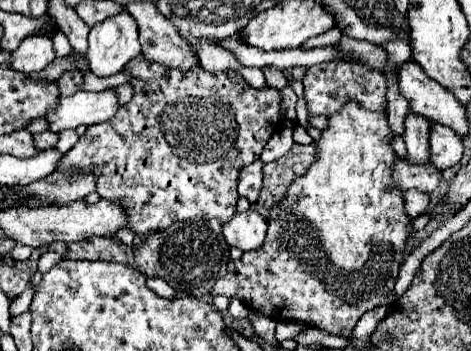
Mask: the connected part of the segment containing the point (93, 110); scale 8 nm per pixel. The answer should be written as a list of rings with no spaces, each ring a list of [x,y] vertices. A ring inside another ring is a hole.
[[[111,89],[99,93],[77,91],[69,97],[61,95],[57,109],[53,109],[53,113],[47,113],[43,119],[49,123],[49,129],[53,133],[59,133],[65,129],[77,129],[79,125],[107,121],[117,113],[117,109],[117,95]]]

